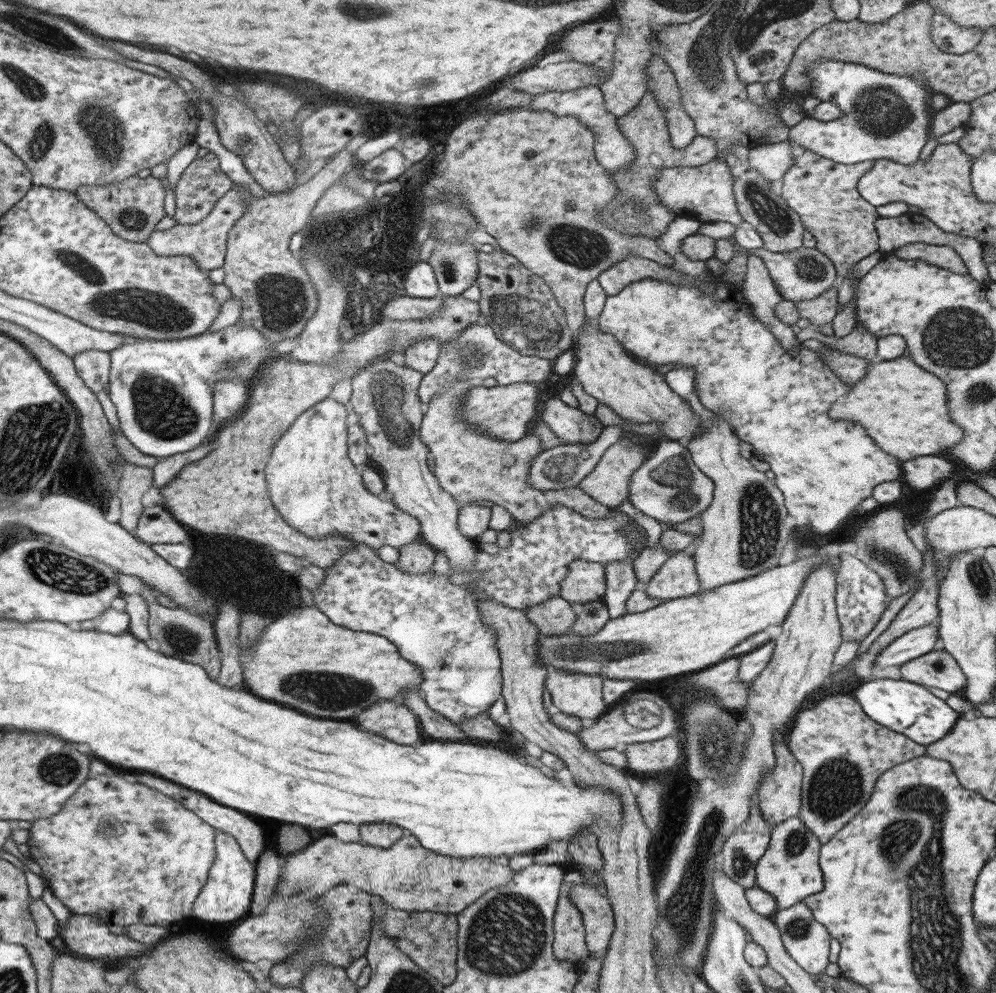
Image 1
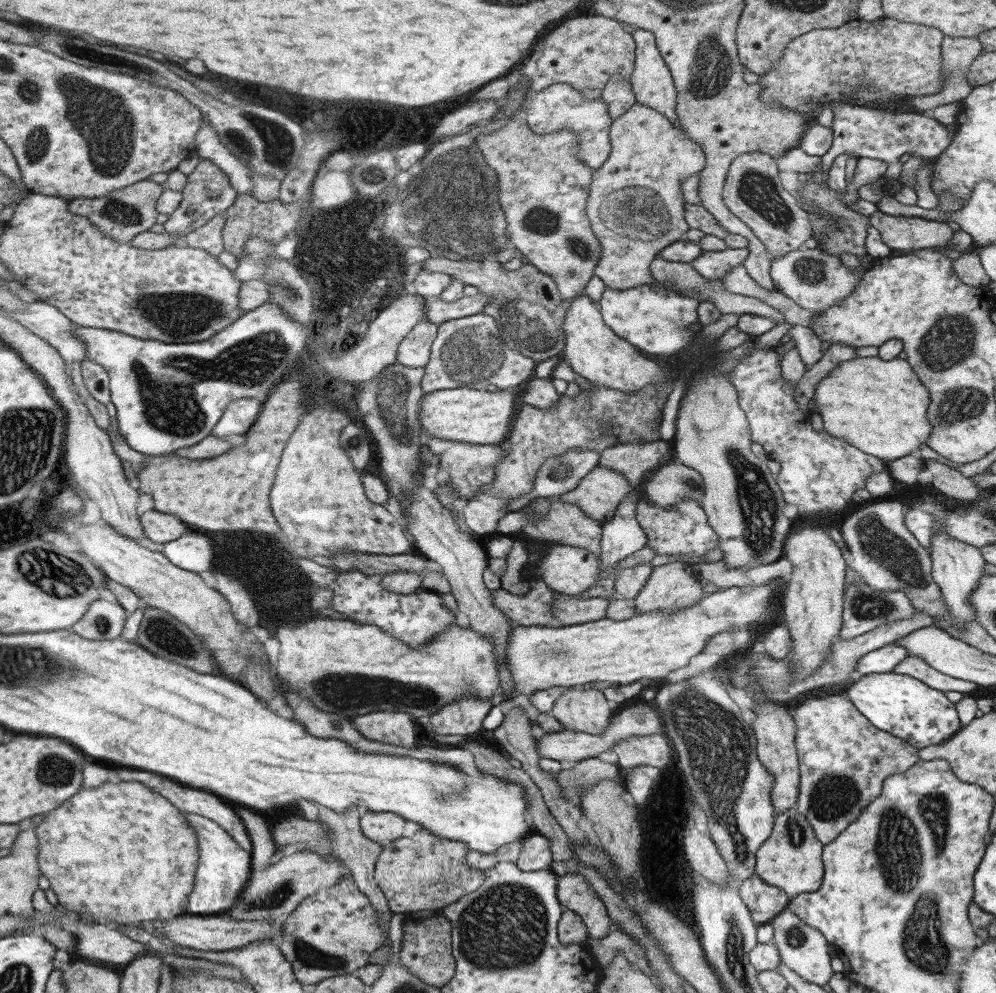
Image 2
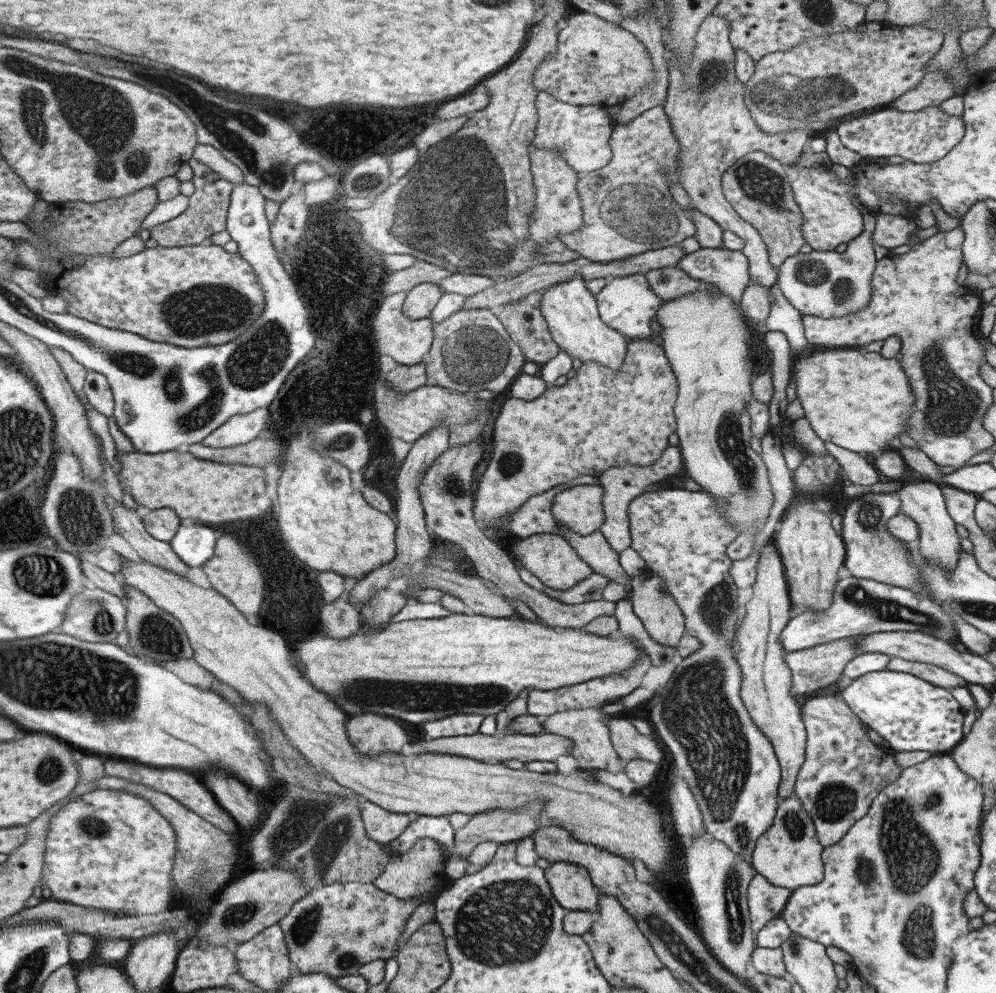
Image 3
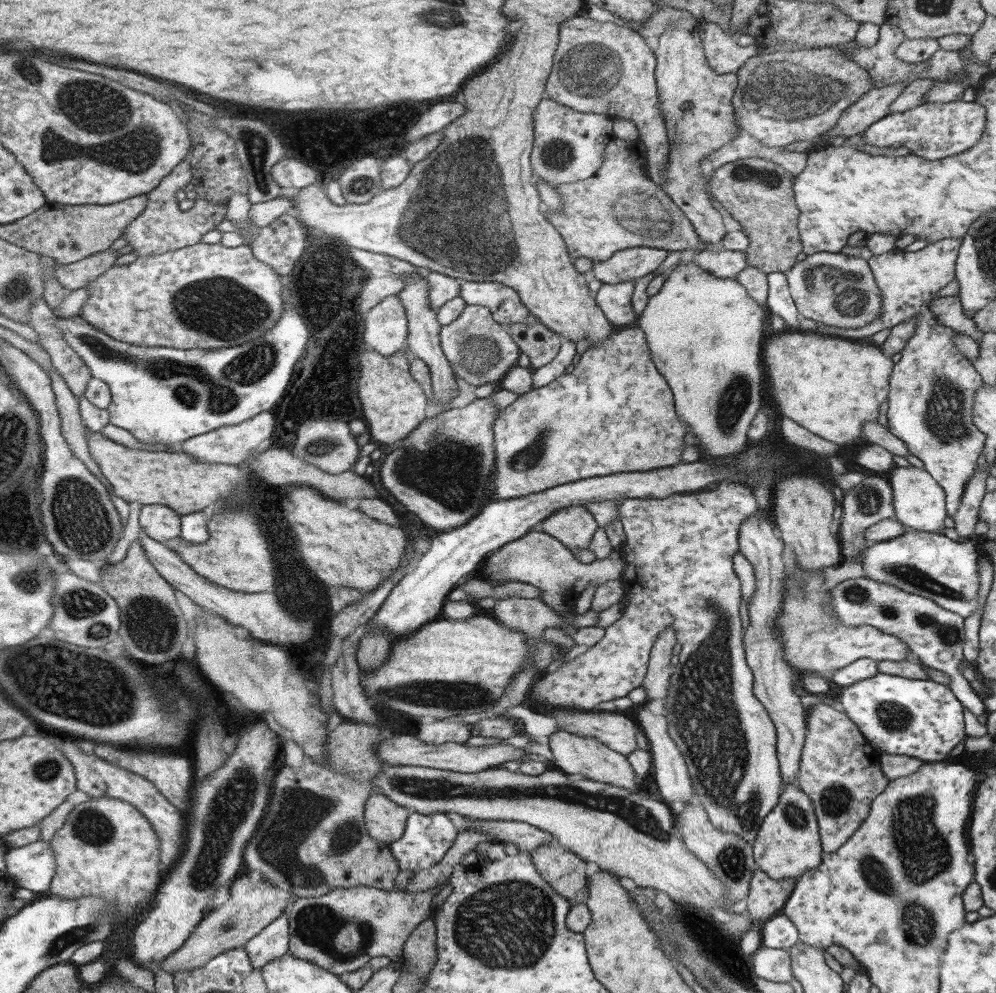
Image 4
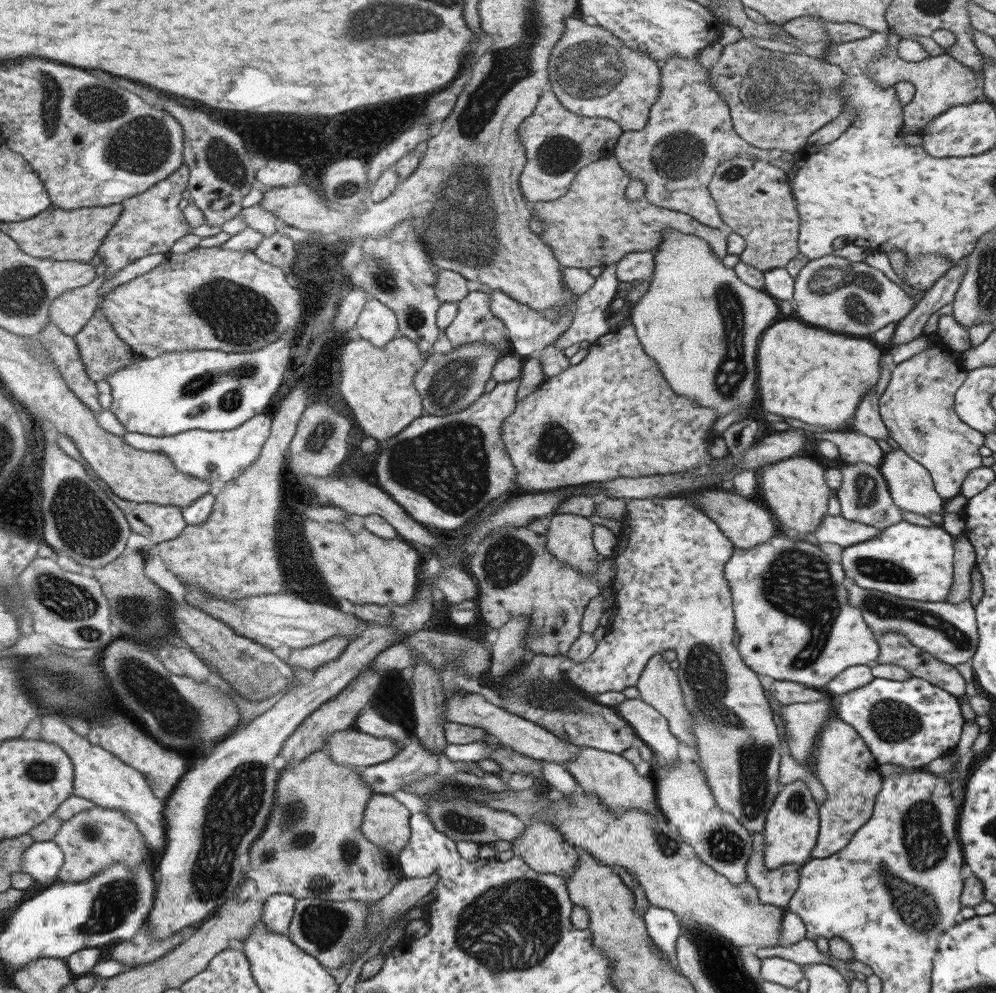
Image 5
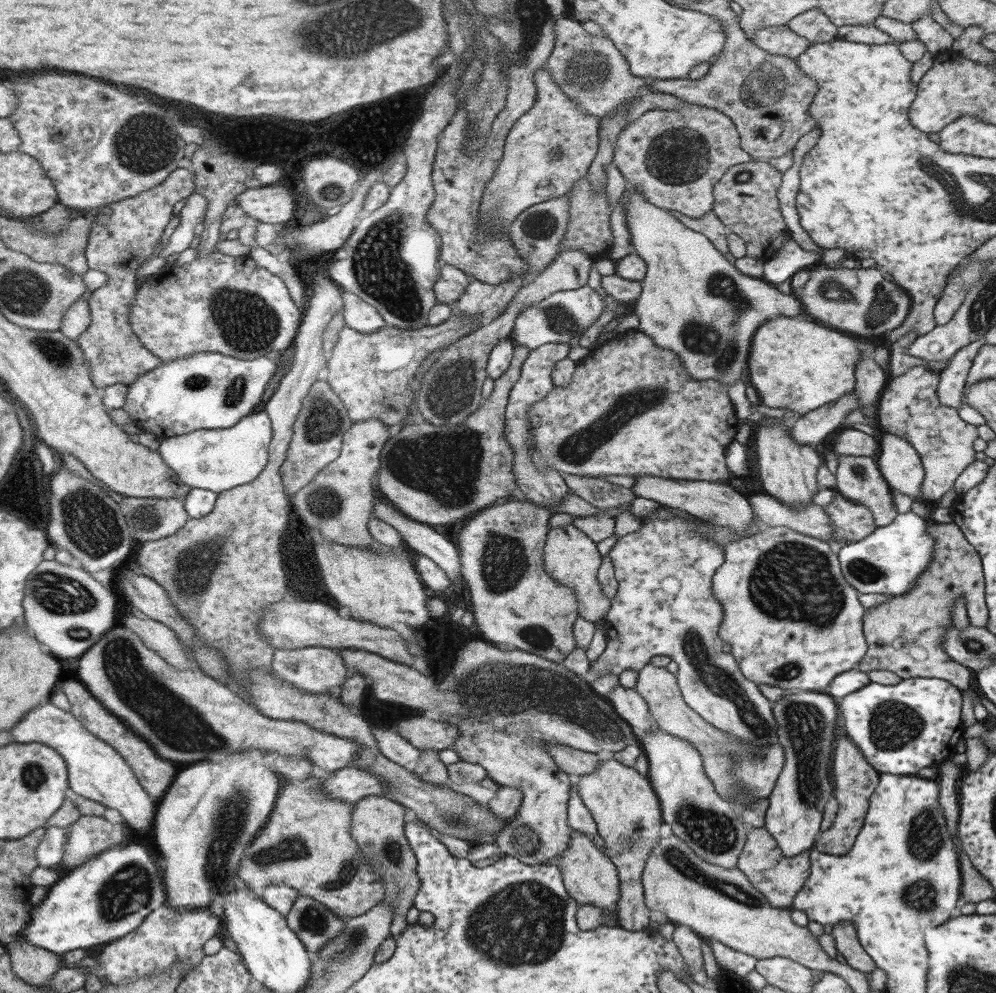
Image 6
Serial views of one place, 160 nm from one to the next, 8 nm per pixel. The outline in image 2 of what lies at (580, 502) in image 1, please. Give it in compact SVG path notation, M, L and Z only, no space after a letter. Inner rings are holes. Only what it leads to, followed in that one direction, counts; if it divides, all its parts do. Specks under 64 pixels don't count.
M425 435L422 444L429 447L431 454L439 456L439 468L435 478L438 485L445 483L456 490L458 498L467 500L483 486L489 484L495 478L494 464L506 453L501 444L497 445L476 445L459 443L444 438L433 438ZM547 497L547 500L550 502L550 507L544 516L536 516L532 512L532 503L528 503L519 510L530 520L529 524L523 526L522 531L534 541L543 541L555 545L576 546L577 548L584 548L596 557L599 556L602 524L585 516L581 509L577 508L574 504L561 502L559 497Z

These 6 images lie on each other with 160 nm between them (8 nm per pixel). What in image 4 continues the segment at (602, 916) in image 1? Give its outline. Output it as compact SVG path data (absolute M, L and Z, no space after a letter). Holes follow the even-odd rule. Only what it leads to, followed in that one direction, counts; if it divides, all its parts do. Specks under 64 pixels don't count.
M556 844L541 845L534 851L526 853L529 855L530 862L532 862L537 874L539 874L560 897L571 900L571 898L575 898L579 892L586 890L585 861L580 859L577 855Z

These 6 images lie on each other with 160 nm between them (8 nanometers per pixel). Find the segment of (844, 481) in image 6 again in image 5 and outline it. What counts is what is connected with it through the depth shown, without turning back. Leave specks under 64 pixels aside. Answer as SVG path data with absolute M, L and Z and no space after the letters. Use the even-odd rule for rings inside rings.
M855 462L855 464L847 463L839 470L841 482L833 490L833 495L840 504L840 514L843 518L879 529L887 528L901 520L901 510L893 504L886 482L875 467Z

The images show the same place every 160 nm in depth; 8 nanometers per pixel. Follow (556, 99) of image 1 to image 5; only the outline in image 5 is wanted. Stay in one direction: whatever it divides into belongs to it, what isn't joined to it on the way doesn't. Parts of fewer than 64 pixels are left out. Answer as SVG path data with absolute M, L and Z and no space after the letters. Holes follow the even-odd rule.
M551 90L543 91L533 112L517 129L518 140L524 150L524 165L518 184L528 207L566 194L575 173L583 166L608 156L621 133L616 122L606 118L580 117L563 108Z

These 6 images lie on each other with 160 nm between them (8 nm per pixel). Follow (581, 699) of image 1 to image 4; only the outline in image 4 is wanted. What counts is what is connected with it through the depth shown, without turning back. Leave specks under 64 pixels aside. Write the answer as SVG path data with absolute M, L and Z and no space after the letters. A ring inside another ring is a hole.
M556 731L549 736L549 750L553 755L554 766L564 773L582 774L585 779L620 786L627 791L638 790L633 781L634 772L625 755L607 749L593 737L577 737L565 731Z

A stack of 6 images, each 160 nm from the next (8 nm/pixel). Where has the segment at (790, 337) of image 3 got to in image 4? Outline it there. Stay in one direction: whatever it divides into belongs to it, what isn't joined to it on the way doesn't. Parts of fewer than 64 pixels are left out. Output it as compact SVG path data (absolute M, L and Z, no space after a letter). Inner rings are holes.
M771 272L766 274L767 298L766 306L769 315L780 316L785 324L785 329L798 330L801 317L790 297L786 276L782 272Z

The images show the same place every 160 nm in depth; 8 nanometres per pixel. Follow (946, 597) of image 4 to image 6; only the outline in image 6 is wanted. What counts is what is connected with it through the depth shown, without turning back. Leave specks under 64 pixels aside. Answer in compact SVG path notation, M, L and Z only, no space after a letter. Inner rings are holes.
M910 510L896 517L887 526L878 526L857 542L836 547L840 571L845 582L858 593L905 594L930 561L932 538L926 534L926 522Z

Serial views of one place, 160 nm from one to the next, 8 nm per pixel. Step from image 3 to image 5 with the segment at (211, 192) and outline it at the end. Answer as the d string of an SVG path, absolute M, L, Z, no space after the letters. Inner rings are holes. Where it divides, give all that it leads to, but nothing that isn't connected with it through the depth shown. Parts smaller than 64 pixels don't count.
M183 164L182 168L176 170L169 178L159 181L158 185L123 202L125 212L119 218L117 225L104 238L103 246L98 252L106 265L106 281L111 280L115 274L139 258L145 258L151 254L171 253L172 246L180 238L193 232L192 226L187 223L183 212L179 210L188 180L189 168Z

